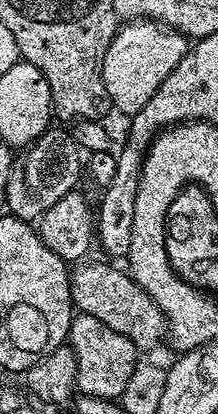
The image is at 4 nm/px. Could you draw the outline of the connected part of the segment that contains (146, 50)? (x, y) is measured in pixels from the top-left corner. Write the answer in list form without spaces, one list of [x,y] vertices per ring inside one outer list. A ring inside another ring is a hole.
[[[130,21],[119,26],[108,53],[102,62],[102,80],[110,98],[110,106],[116,112],[123,111],[132,117],[160,89],[160,85],[176,69],[188,50],[187,36],[153,21]]]

